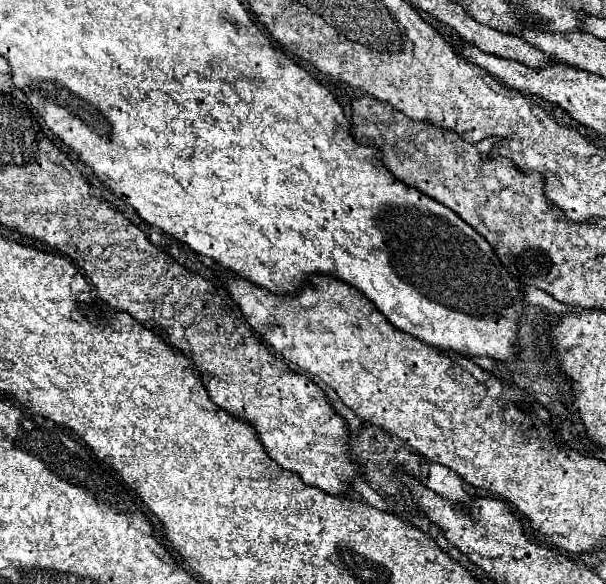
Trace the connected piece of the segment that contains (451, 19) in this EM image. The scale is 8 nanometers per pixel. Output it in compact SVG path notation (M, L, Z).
M463 9L463 13L455 13L455 15L447 13L447 25L457 29L457 33L465 41L477 45L485 53L507 57L507 59L513 59L513 61L521 61L525 65L545 67L549 61L555 63L551 57L547 57L539 49L531 47L523 39L519 39L515 35L507 35L507 33L495 31L495 29L491 29L487 25L477 23L471 15L465 13L465 9Z

